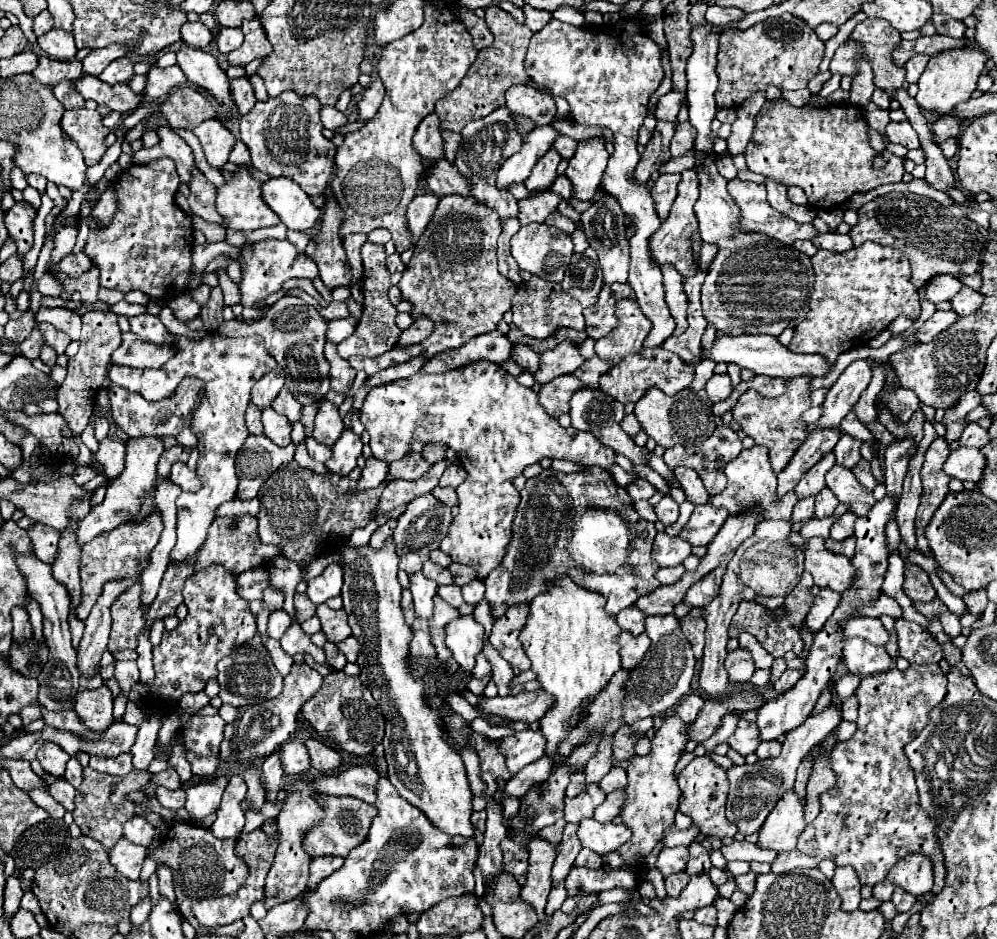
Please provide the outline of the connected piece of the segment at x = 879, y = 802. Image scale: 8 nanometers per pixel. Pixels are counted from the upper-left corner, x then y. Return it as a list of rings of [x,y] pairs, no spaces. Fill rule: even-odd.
[[[927,663],[927,665],[911,665],[907,671],[889,669],[879,675],[863,677],[855,695],[859,699],[859,719],[857,719],[857,731],[855,735],[845,741],[837,743],[831,751],[831,765],[837,775],[837,785],[823,793],[819,797],[821,801],[821,813],[813,823],[807,825],[803,835],[799,837],[799,843],[793,851],[777,853],[777,859],[773,861],[771,871],[773,873],[787,873],[795,867],[817,867],[823,859],[835,861],[835,865],[851,865],[857,871],[857,877],[861,885],[875,885],[887,877],[887,873],[905,857],[921,853],[933,861],[933,893],[937,895],[943,889],[945,879],[945,867],[941,861],[941,851],[935,839],[935,825],[933,819],[929,819],[927,813],[919,807],[919,795],[915,787],[915,775],[909,767],[909,759],[905,757],[903,747],[913,741],[921,729],[925,727],[927,713],[943,701],[947,693],[947,679],[939,665]]]

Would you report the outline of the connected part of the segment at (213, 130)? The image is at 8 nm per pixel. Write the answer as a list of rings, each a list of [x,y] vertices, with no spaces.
[[[219,119],[203,121],[201,125],[197,125],[193,129],[193,133],[201,141],[207,163],[215,169],[221,169],[229,161],[229,153],[235,145],[233,133],[227,127],[223,127],[223,123]]]

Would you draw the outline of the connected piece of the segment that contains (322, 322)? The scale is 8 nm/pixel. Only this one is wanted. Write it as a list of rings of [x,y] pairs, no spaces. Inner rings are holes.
[[[283,295],[271,307],[267,307],[265,317],[245,323],[245,321],[225,321],[217,327],[217,333],[225,333],[227,337],[243,337],[243,335],[261,335],[265,339],[265,347],[277,363],[283,367],[285,373],[285,387],[297,397],[301,405],[315,403],[329,391],[329,363],[323,357],[325,333],[329,321],[321,317],[321,313],[293,295]]]

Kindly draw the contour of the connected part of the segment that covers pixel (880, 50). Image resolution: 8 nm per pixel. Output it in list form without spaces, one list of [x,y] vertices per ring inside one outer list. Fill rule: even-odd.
[[[865,19],[861,21],[853,33],[851,41],[863,47],[861,61],[867,61],[875,75],[875,87],[883,89],[891,99],[895,99],[895,91],[905,85],[905,67],[895,65],[891,53],[901,43],[901,33],[893,29],[887,21],[881,19]]]

